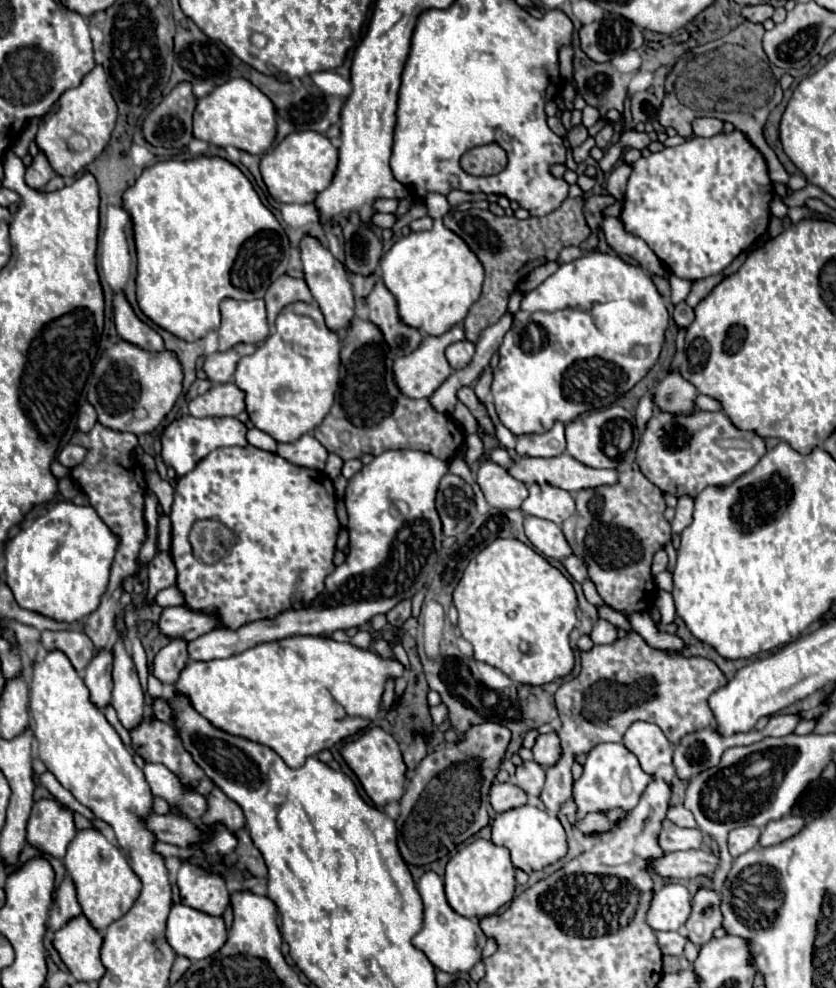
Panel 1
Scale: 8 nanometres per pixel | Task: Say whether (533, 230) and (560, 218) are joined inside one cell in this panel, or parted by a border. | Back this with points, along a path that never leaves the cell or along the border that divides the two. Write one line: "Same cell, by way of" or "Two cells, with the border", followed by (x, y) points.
Same cell, by way of (548, 226)

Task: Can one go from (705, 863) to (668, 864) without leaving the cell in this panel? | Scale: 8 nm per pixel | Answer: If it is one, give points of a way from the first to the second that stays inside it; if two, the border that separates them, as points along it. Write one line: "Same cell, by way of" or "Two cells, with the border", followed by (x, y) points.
Same cell, by way of (686, 868)

